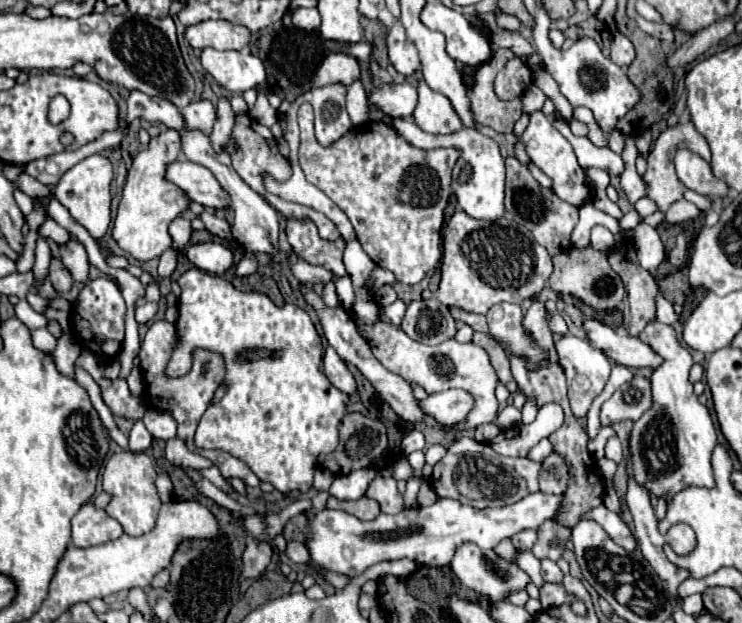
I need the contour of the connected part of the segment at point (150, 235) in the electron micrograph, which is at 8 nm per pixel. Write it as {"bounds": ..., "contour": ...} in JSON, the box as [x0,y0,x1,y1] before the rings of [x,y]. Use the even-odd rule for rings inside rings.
{"bounds":[112,129,188,263],"contour":[[[168,129],[162,135],[154,137],[148,149],[140,151],[134,157],[132,169],[128,171],[128,179],[114,219],[112,239],[118,243],[120,249],[124,249],[140,263],[160,257],[172,245],[168,225],[172,219],[180,217],[188,209],[188,197],[184,195],[184,191],[172,187],[172,183],[164,179],[164,167],[168,167],[172,159],[178,159],[178,153],[180,153],[180,135]]]}

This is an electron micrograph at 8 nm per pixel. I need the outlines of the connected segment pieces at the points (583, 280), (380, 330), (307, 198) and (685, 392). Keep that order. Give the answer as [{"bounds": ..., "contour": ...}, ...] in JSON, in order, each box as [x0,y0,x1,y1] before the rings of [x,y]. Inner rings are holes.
[{"bounds":[548,247,624,311],"contour":[[[592,247],[586,249],[572,249],[568,253],[556,255],[552,257],[554,261],[554,271],[548,279],[550,289],[556,293],[570,293],[578,299],[582,299],[586,305],[590,305],[592,309],[600,311],[600,309],[616,309],[624,297],[624,285],[620,283],[620,277],[612,271],[612,267],[608,265],[608,255],[602,251],[596,251]]]},{"bounds":[366,321,498,433],"contour":[[[386,321],[376,323],[376,327],[372,327],[372,339],[366,339],[372,347],[372,353],[376,355],[376,359],[392,373],[400,375],[402,379],[406,379],[408,383],[418,383],[420,387],[426,389],[426,393],[438,393],[438,391],[446,391],[452,387],[464,389],[474,397],[474,409],[468,413],[468,417],[462,423],[456,423],[454,433],[462,433],[468,429],[476,429],[478,425],[484,423],[492,423],[496,419],[498,413],[498,401],[494,397],[494,389],[496,389],[496,371],[492,371],[488,353],[474,343],[458,343],[456,339],[446,339],[440,345],[422,345],[412,341],[408,335],[404,335],[404,331],[392,327]]]},{"bounds":[264,159,356,241],"contour":[[[298,159],[294,161],[294,175],[288,181],[276,181],[274,177],[264,177],[264,187],[270,193],[278,193],[282,195],[282,199],[286,201],[294,201],[294,203],[302,203],[308,205],[316,211],[322,211],[328,219],[334,221],[334,225],[338,227],[338,231],[342,233],[344,241],[352,241],[356,239],[356,233],[352,231],[352,225],[348,221],[348,217],[332,203],[332,199],[328,199],[318,187],[310,185],[298,165]]]},{"bounds":[630,321,718,499],"contour":[[[650,321],[648,327],[638,337],[644,343],[648,343],[656,353],[660,353],[664,357],[664,363],[658,369],[654,369],[654,373],[650,377],[654,405],[632,427],[630,451],[634,457],[636,481],[640,485],[644,485],[652,495],[656,495],[656,497],[666,495],[666,499],[672,499],[672,495],[676,491],[680,491],[688,485],[712,487],[714,473],[712,473],[710,459],[712,459],[712,451],[718,443],[717,432],[708,409],[704,405],[700,405],[698,397],[692,391],[692,383],[688,381],[692,357],[688,353],[688,349],[678,341],[678,337],[670,325]],[[664,417],[672,423],[674,453],[662,453],[662,451],[658,451],[656,445],[644,445],[644,435],[650,429],[650,425],[656,419],[664,419]]]}]

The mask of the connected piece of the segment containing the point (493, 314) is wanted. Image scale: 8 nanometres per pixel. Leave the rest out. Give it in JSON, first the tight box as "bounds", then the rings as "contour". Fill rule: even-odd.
{"bounds":[486,303,548,371],"contour":[[[498,303],[486,315],[490,337],[498,345],[506,345],[506,353],[520,357],[526,361],[528,371],[538,371],[542,361],[548,361],[548,351],[540,349],[522,327],[522,311],[520,305]]]}

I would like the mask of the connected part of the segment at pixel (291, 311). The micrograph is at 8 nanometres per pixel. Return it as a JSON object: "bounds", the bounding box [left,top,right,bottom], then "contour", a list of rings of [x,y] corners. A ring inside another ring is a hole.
{"bounds":[164,269,348,493],"contour":[[[188,269],[182,273],[178,285],[182,289],[176,319],[178,343],[176,349],[172,349],[164,373],[168,377],[182,377],[190,373],[192,353],[196,349],[218,353],[226,365],[226,375],[222,379],[226,393],[220,403],[210,405],[202,415],[194,435],[196,447],[230,453],[232,457],[244,461],[260,481],[272,483],[280,493],[310,489],[316,471],[316,457],[320,453],[332,453],[339,443],[338,425],[344,417],[348,395],[334,389],[320,371],[324,349],[308,313],[288,303],[278,307],[264,293],[236,291],[230,281],[200,269]]]}

